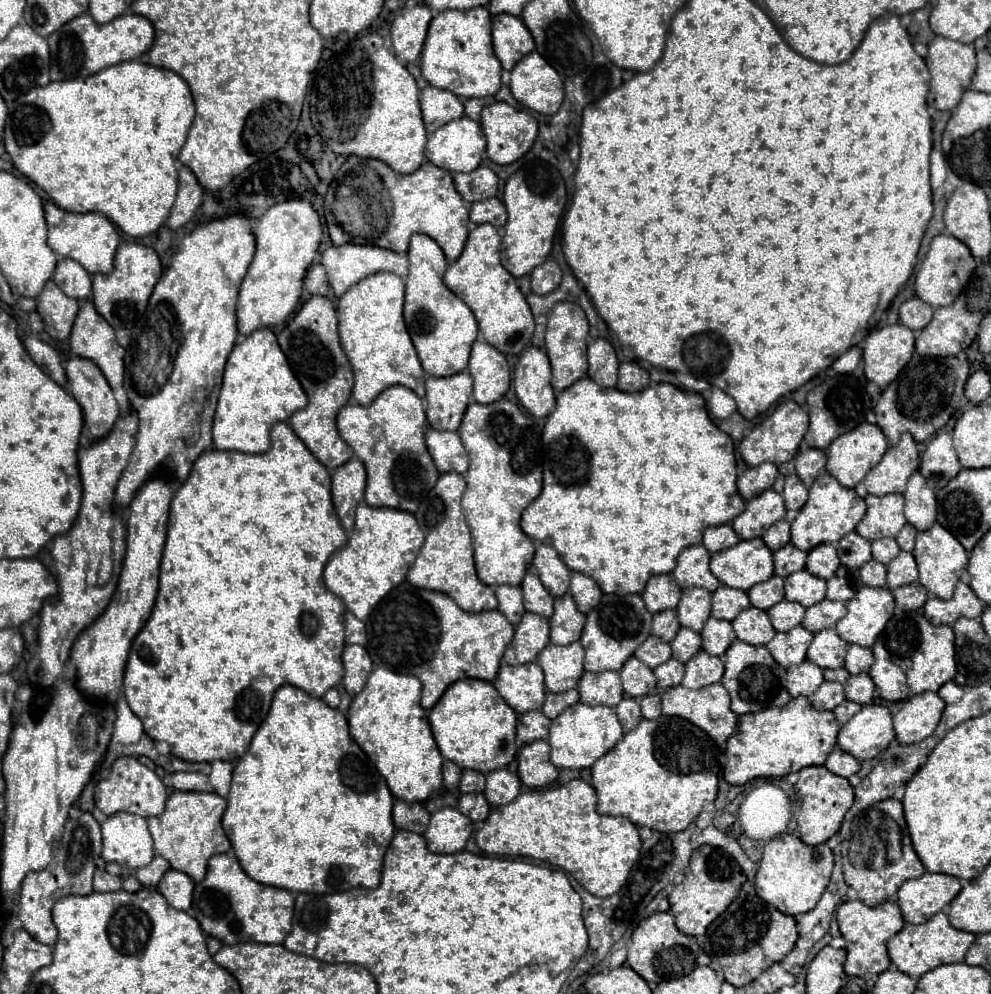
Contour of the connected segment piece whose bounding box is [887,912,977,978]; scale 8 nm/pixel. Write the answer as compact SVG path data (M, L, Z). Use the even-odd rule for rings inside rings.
M937 912L931 920L923 924L905 924L899 934L895 934L889 940L889 956L891 956L891 968L887 970L901 970L913 978L919 978L921 974L929 972L931 968L947 962L963 962L967 950L975 942L975 934L967 930L959 930L949 924L949 918L945 912Z

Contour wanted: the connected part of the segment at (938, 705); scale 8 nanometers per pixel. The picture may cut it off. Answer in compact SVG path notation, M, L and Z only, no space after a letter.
M925 690L909 698L907 704L893 716L897 740L901 744L915 744L925 740L937 728L943 708L945 700L933 690Z

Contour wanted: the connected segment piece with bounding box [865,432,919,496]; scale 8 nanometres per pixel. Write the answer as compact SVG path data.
M905 432L897 446L891 446L883 460L867 474L865 486L871 494L903 494L911 472L919 464L917 442L909 432Z

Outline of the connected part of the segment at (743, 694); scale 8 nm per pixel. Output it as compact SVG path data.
M735 640L725 652L725 674L721 678L723 686L731 694L731 710L735 714L759 712L771 706L783 706L789 702L791 694L787 692L787 670L775 662L767 646L753 646L743 640Z

